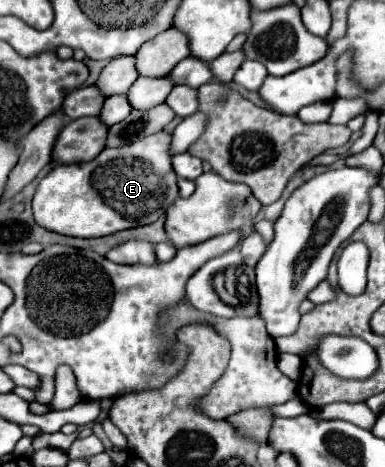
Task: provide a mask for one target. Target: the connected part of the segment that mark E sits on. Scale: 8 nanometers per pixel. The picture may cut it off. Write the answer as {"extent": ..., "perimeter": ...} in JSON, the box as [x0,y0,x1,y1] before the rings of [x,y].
{"extent":[33,132,177,238],"perimeter":[[[157,132],[123,148],[105,148],[89,162],[57,164],[37,186],[33,214],[39,226],[57,234],[99,238],[153,224],[177,196],[177,174],[171,166],[171,134]]]}

